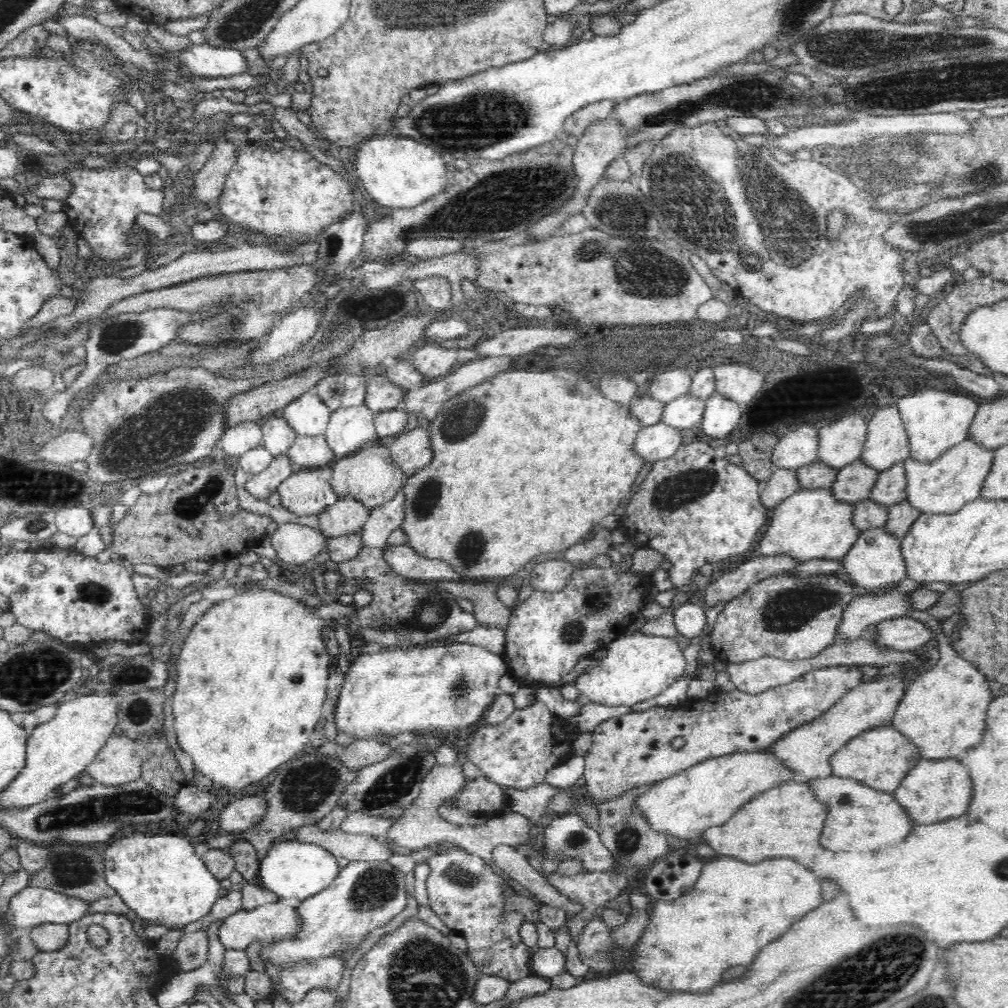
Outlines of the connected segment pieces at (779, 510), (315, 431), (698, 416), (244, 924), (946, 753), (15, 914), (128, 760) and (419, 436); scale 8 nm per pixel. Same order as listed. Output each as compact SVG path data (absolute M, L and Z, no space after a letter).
M830 487L800 488L799 492L773 507L774 514L758 544L758 554L783 554L802 563L811 559L842 559L861 535L860 529L852 521L855 505L838 501Z
M307 391L284 407L283 417L296 435L325 435L333 410L313 392Z
M690 393L684 394L665 403L661 422L678 429L700 427L704 407L704 399Z
M282 898L276 902L270 902L270 904L264 904L254 908L254 910L245 910L240 908L240 912L234 912L234 916L228 916L222 920L222 926L218 928L218 938L222 945L226 949L246 949L246 947L255 941L262 941L264 945L272 944L272 942L282 942L282 940L292 940L294 934L300 932L300 919L298 919L298 913L296 913L296 908L298 908L299 901L292 898Z
M946 640L940 642L940 658L936 665L908 684L897 711L893 714L891 724L898 734L909 740L918 750L919 756L932 761L950 759L960 755L960 752L972 748L982 740L983 728L986 724L986 712L993 700L987 678L971 662L964 660Z
M29 884L10 898L11 919L20 931L45 923L68 926L90 915L88 908L88 901Z
M112 735L86 771L94 782L120 786L141 778L143 759L144 756L136 750L136 743L131 738Z
M417 427L406 434L388 440L387 446L393 462L406 477L428 467L433 460L428 430Z

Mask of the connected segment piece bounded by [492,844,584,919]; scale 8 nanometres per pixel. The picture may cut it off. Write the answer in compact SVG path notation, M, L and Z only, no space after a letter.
M507 844L495 846L492 850L492 860L504 874L521 881L538 904L563 909L568 919L583 912L584 908L580 903L568 899L554 887L549 886L543 876L528 863L528 859L516 851L516 847Z

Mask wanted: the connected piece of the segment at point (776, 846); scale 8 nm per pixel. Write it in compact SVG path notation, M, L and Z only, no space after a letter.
M795 779L794 782L790 782L790 784L782 784L782 786L776 786L772 788L772 790L766 791L765 793L756 796L756 798L752 799L744 806L740 807L732 815L732 818L729 818L724 824L707 828L703 832L703 837L705 843L710 845L721 856L734 857L735 859L741 860L742 862L748 864L760 863L770 859L796 858L796 862L798 862L798 864L804 865L807 864L806 860L814 860L814 858L818 856L818 852L822 852L822 850L824 850L824 848L822 848L822 845L820 845L819 840L822 834L822 829L824 828L826 822L826 818L827 818L826 806L823 806L822 803L818 802L818 799L814 798L814 794L811 794L810 786L807 786L807 781L803 779Z

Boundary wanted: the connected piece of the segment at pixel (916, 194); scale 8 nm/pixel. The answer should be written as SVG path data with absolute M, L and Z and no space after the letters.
M929 184L901 188L901 190L890 192L889 195L875 197L874 205L888 214L904 215L929 202L929 192L932 189L933 186Z

